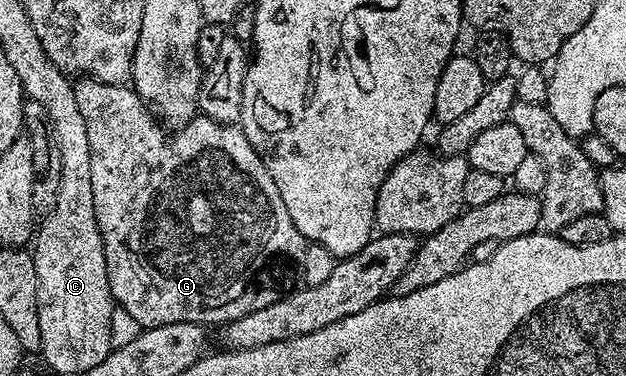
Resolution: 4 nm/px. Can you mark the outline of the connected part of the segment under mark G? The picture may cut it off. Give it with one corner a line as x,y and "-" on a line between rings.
91,77
75,80
74,101
78,101
78,113
82,113
82,121
86,121
86,138
90,140
90,186
94,192
94,217
98,221
98,229
104,242
112,298
118,304
119,310
130,313
130,317
138,321
141,329
175,323
223,325
238,317
246,317
256,309
266,309
266,305
274,305
274,301
297,290
301,282
302,261
309,242
302,233
298,233
294,221
290,221
290,213
286,213
286,205
282,205
282,193
278,193
274,177
270,177
260,154
244,136
243,126
219,123
205,115
197,114
181,126
184,128
173,139
168,139
167,133
159,127
161,124
157,116
136,90
118,83
100,83

